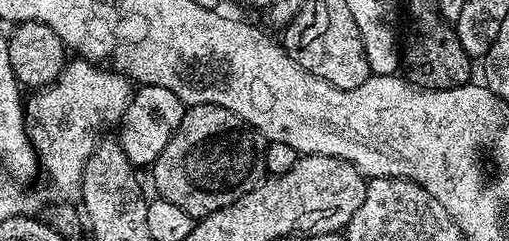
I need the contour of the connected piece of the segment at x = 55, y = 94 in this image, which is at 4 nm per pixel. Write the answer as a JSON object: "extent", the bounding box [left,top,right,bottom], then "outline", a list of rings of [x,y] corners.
{"extent":[25,58,131,193],"outline":[[[74,58],[47,88],[37,89],[31,95],[34,97],[25,101],[28,131],[41,167],[54,179],[60,191],[77,193],[81,189],[88,158],[100,143],[98,131],[121,125],[131,95],[131,81],[122,73],[89,60]]]}

